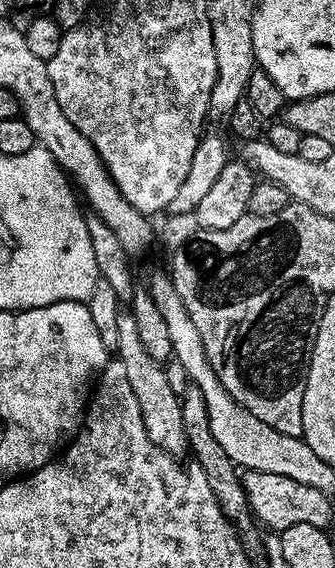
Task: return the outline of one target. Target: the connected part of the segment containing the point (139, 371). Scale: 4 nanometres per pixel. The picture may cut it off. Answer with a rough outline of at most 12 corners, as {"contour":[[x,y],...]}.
{"contour":[[129,311],[116,319],[116,359],[144,431],[185,454],[181,396],[152,359]]}

